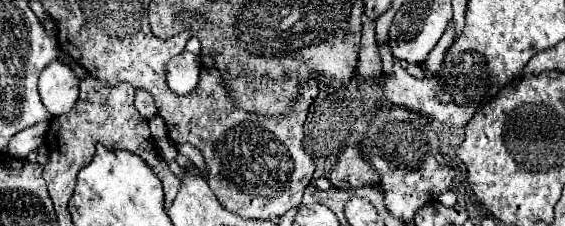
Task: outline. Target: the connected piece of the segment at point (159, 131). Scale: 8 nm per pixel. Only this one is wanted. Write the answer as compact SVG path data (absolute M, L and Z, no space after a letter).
M155 115L151 120L149 120L149 128L151 128L151 136L153 136L155 140L167 136L166 125L163 119L158 115Z

